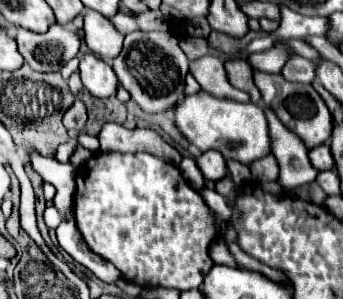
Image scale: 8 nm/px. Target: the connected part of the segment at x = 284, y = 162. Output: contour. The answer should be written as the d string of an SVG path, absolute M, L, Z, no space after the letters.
M265 109L265 113L269 115L269 129L271 129L271 137L273 137L273 155L279 163L279 185L285 193L303 187L311 181L315 181L315 177L319 175L319 171L309 163L309 149L305 147L305 143L293 133L289 131L277 117L273 111Z

